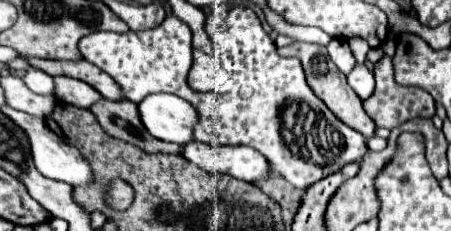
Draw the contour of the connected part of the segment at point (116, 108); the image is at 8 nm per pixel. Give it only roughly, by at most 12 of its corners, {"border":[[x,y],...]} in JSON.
{"border":[[101,98],[89,110],[113,138],[151,154],[181,154],[143,130],[137,104]]}

